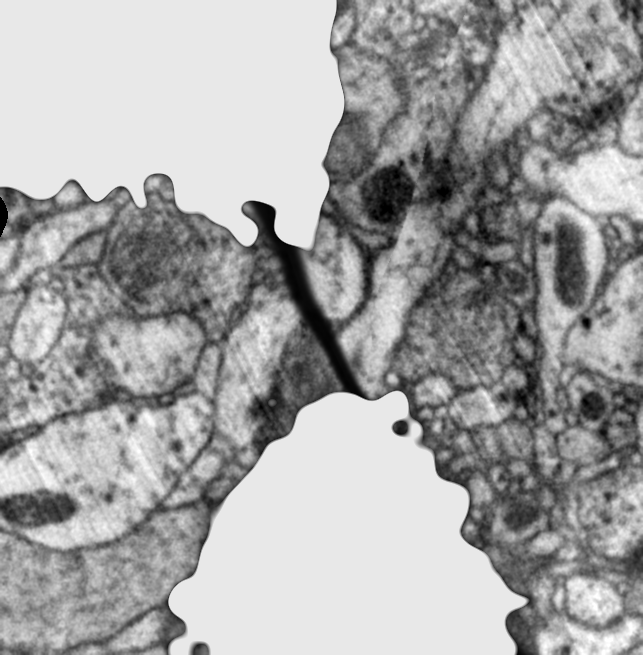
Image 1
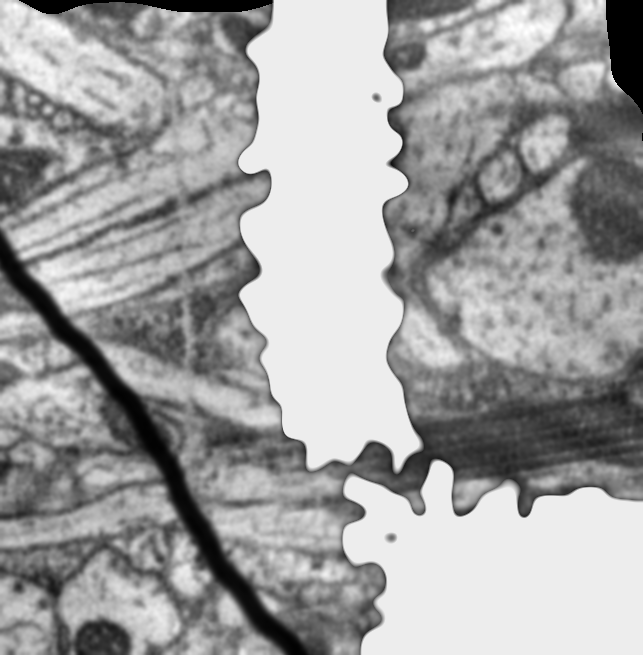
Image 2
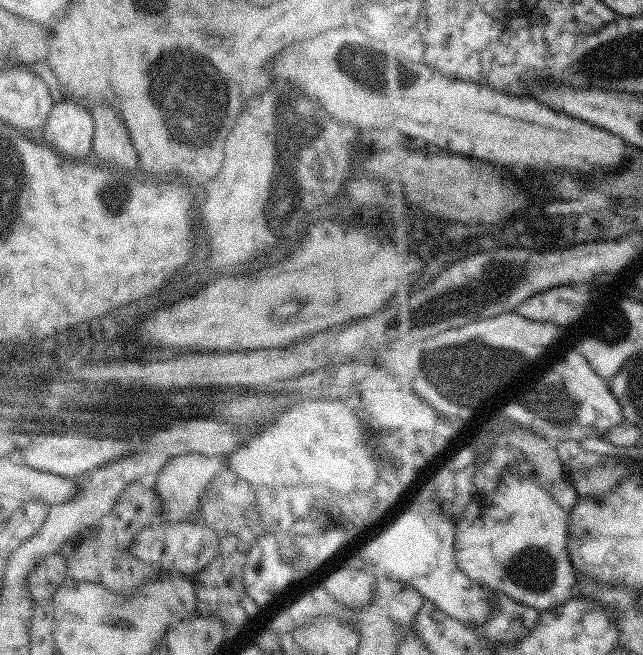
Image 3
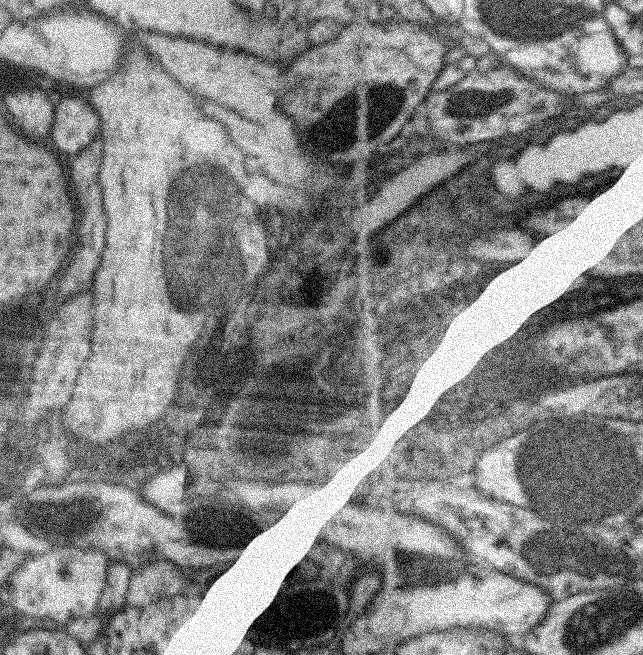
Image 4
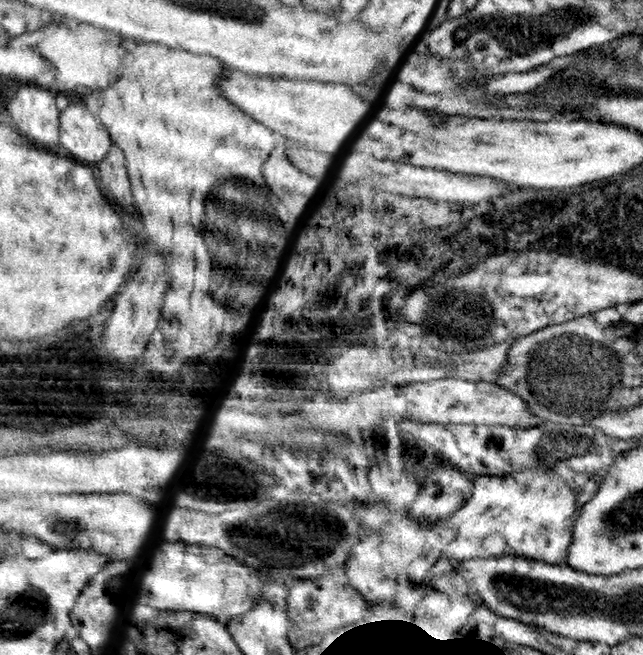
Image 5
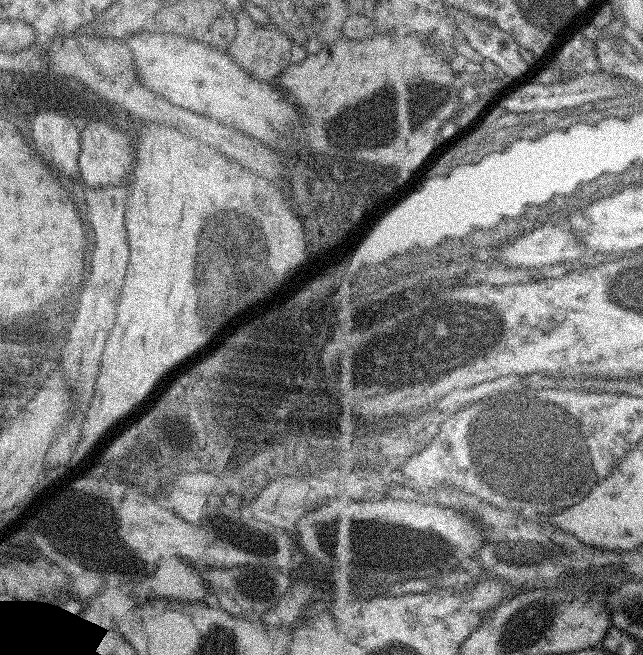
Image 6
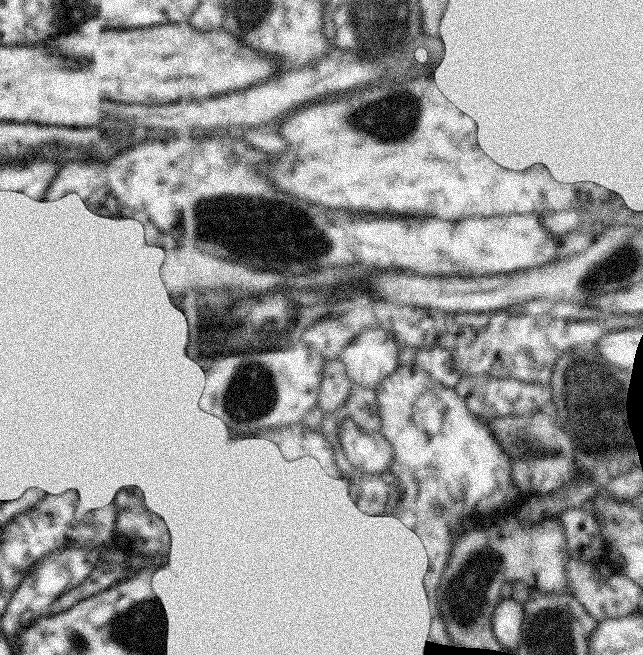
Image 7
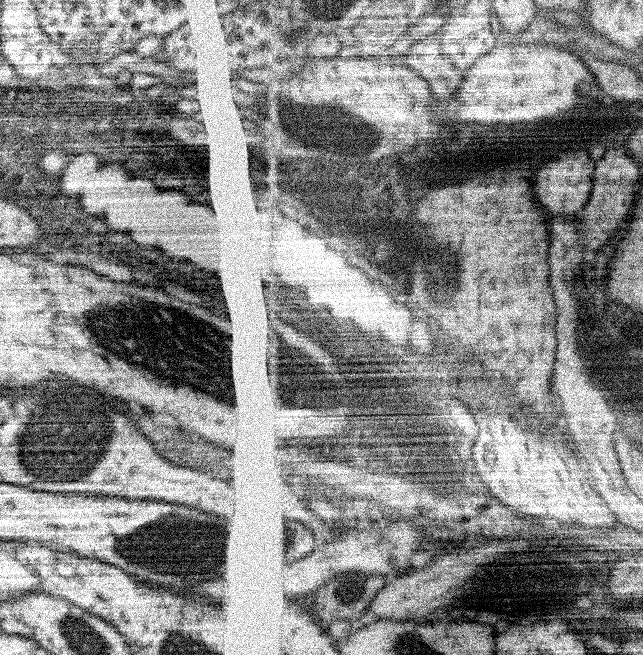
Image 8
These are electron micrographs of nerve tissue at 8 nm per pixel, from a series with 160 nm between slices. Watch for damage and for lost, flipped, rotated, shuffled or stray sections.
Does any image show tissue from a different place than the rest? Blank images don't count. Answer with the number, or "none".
1

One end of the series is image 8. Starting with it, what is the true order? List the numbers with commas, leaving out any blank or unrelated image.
8, 6, 4, 5, 2, 3, 7

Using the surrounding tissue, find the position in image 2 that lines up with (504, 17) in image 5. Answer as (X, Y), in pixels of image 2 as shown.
(25, 158)

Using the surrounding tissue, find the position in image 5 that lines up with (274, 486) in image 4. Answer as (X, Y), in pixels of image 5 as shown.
(291, 433)

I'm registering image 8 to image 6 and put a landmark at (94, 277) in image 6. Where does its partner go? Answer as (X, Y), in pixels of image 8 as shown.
(577, 289)

